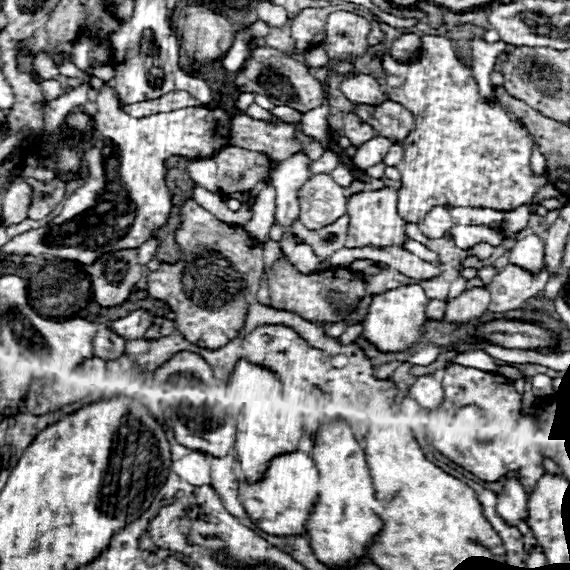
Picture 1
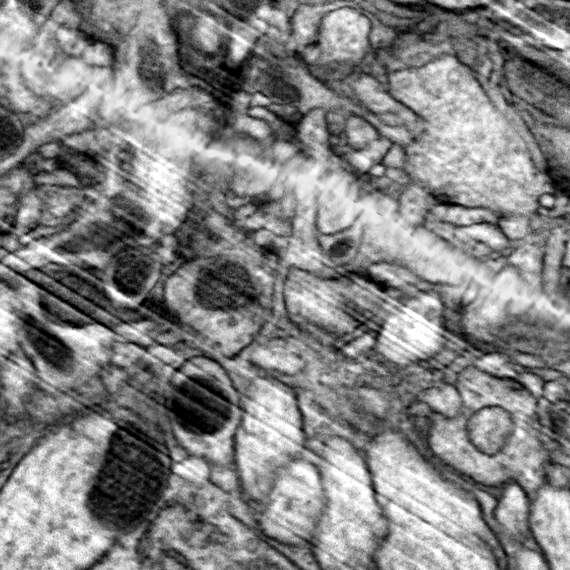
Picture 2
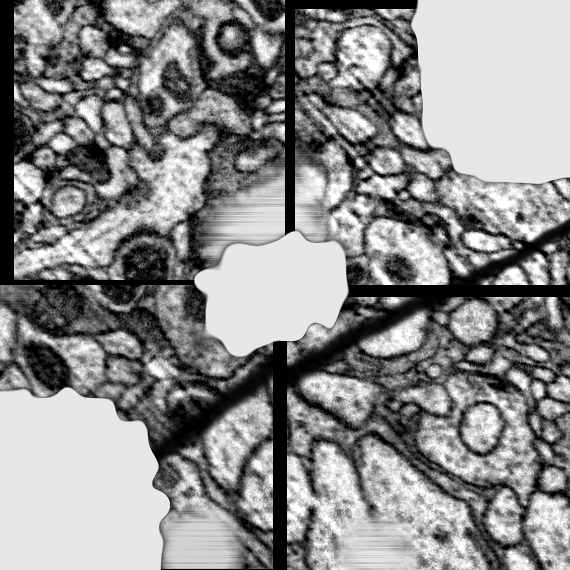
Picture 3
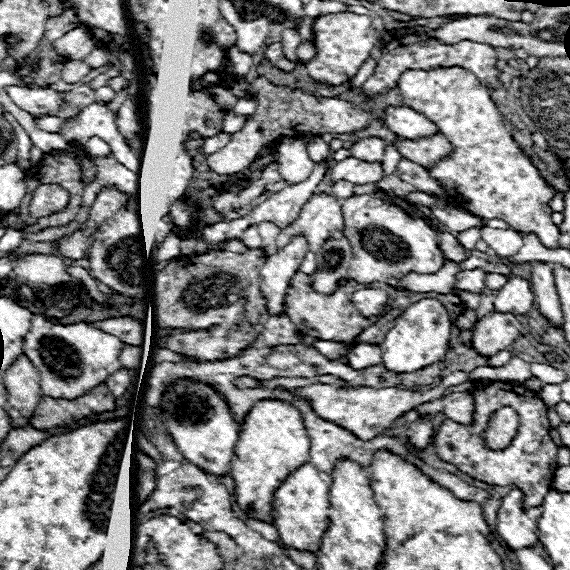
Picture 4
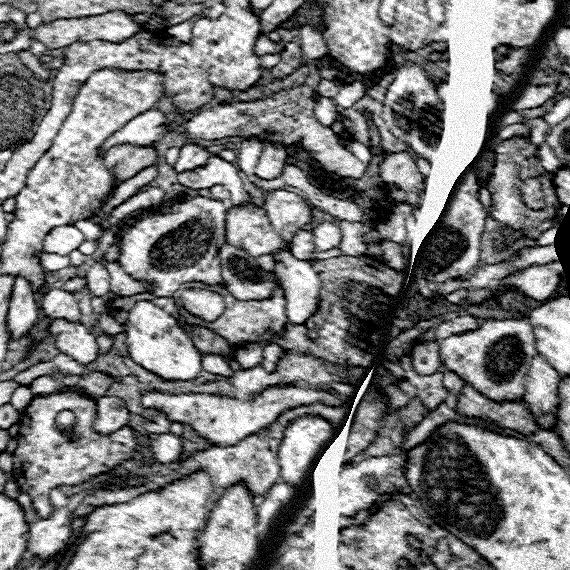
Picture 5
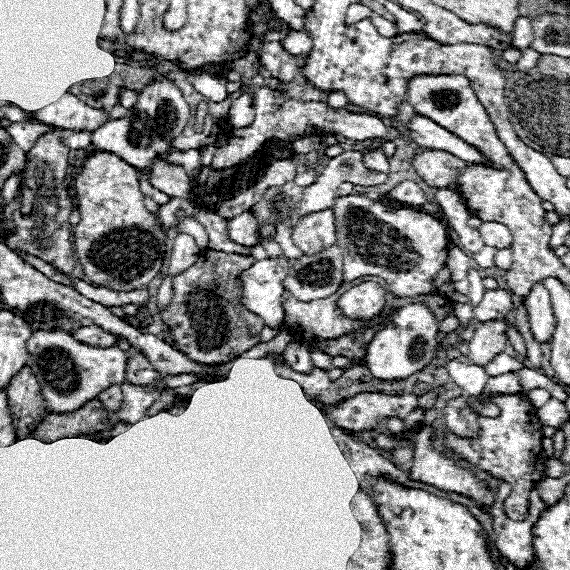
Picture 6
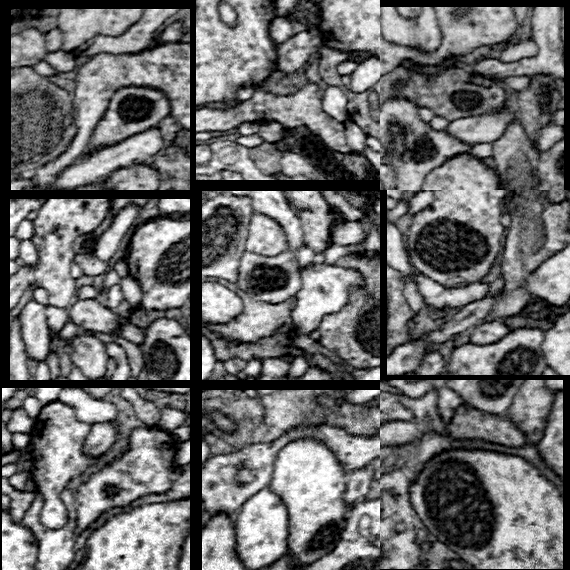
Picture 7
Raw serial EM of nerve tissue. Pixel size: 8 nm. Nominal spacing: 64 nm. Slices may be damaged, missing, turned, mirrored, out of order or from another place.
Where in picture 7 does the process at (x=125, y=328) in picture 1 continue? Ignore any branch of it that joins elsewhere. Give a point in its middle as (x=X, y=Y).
(x=489, y=333)

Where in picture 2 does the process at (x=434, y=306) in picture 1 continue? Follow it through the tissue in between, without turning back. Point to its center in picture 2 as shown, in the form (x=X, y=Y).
(x=452, y=320)

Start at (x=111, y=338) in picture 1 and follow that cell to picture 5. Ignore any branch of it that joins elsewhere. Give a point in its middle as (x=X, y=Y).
(x=425, y=358)

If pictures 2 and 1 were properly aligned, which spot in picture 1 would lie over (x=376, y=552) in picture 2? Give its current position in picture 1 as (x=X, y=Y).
(x=377, y=551)

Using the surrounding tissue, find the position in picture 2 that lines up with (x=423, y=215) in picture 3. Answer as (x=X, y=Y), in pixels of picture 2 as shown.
(x=396, y=190)

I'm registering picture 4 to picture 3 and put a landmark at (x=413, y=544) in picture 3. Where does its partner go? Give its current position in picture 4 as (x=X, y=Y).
(x=421, y=542)

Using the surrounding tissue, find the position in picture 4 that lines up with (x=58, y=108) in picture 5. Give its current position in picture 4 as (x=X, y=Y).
(x=503, y=110)

